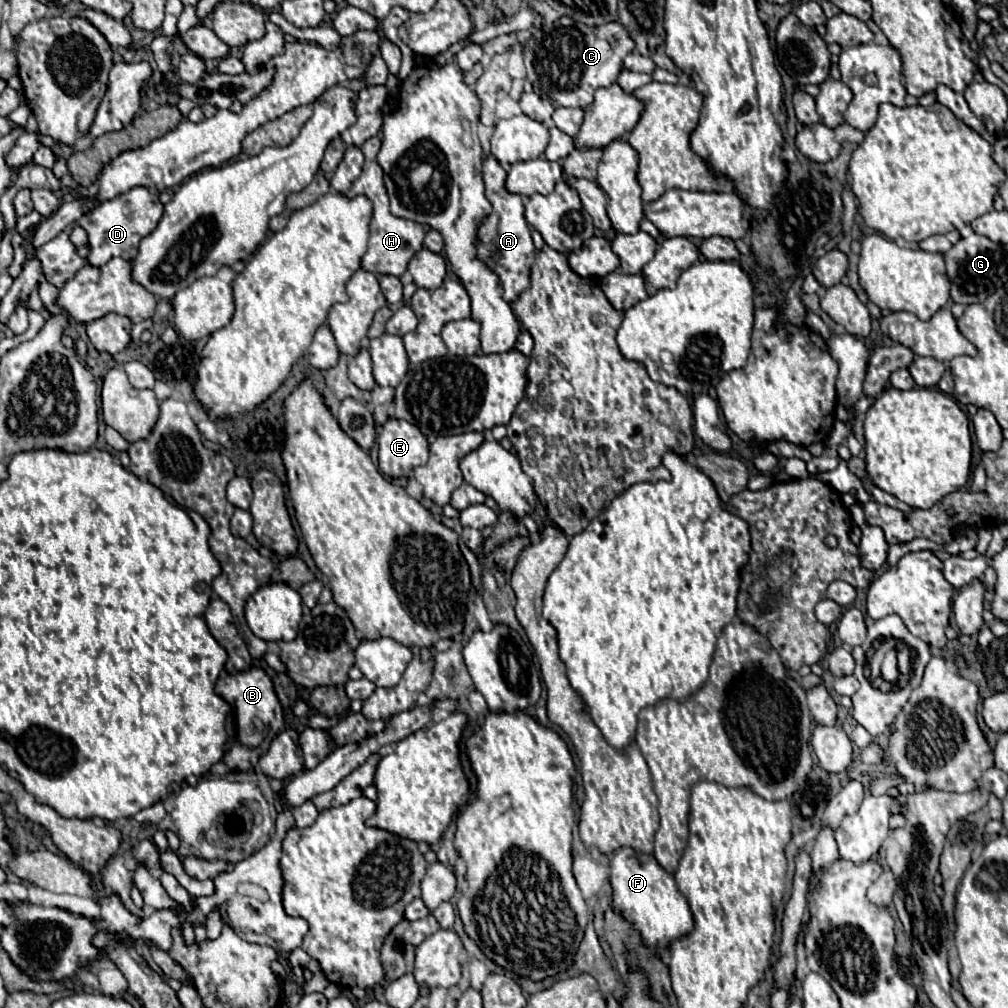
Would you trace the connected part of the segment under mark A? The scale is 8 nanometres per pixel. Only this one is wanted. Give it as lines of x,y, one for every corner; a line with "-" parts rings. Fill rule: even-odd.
493,156
483,160
483,176
485,176
485,188
487,198
493,206
491,216
487,216
479,228
479,258
495,270
503,282
505,294
503,298
507,302
515,302
531,284
531,266
535,262
535,246
531,240
531,230
523,216
523,202
517,194
507,194
503,190
503,182
507,178
507,172
495,162

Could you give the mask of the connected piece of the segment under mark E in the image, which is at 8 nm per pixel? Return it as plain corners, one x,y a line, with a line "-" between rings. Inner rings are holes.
389,418
379,436
379,470
389,478
409,476
415,466
429,458
429,444
421,430
407,420

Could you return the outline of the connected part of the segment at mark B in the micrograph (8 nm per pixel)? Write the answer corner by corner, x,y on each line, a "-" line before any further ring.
253,666
249,672
227,674
219,678
215,684
215,692
231,704
231,708
235,710
235,720
237,720
237,738
235,738
235,744
225,752
223,762
231,770
239,770
239,772
253,770
257,760
267,752
271,740
275,738
271,720
275,718
275,708
279,706
279,700
273,690
273,684
261,668

